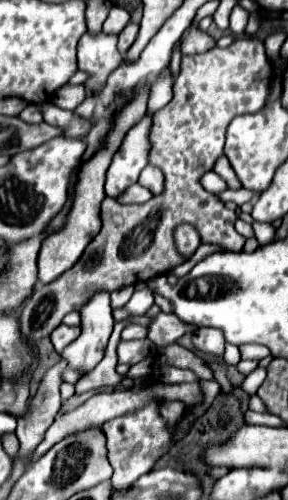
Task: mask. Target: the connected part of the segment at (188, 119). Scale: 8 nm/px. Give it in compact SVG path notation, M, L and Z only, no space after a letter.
M237 38L227 48L211 48L203 54L183 56L181 60L181 74L173 84L173 98L167 106L157 110L153 114L153 124L149 130L149 164L157 166L165 174L165 192L161 196L153 196L149 202L139 206L127 206L113 198L105 198L101 204L101 232L93 238L93 242L85 248L83 256L77 260L77 264L61 274L57 280L39 286L39 290L33 292L31 302L23 308L21 314L21 332L29 342L35 342L43 336L49 336L63 320L65 314L73 310L81 310L97 292L113 292L125 286L135 286L139 282L147 282L155 276L161 276L169 272L171 268L183 264L187 258L177 250L175 246L175 228L181 224L191 224L195 230L199 230L201 244L213 244L223 250L241 252L245 238L237 234L235 220L237 214L233 210L227 210L221 200L215 198L215 194L209 194L201 184L199 178L209 172L215 164L215 160L223 154L225 146L225 134L227 126L235 116L247 114L247 112L259 112L265 106L265 98L269 92L271 82L271 62L265 56L265 46L259 38Z

